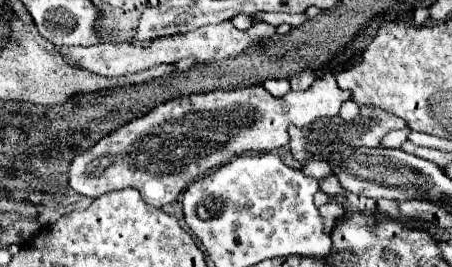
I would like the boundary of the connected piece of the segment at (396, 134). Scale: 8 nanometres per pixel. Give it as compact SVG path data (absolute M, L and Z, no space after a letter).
M405 127L405 129L401 129L401 131L391 131L391 133L387 133L387 135L383 137L381 145L383 145L383 147L401 147L401 143L407 141L407 133L409 133L409 127Z

